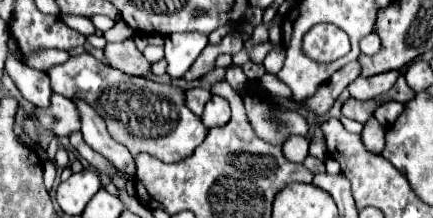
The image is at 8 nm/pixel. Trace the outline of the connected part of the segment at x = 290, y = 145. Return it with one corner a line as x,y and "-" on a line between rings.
289,135
287,141
283,143
283,151
287,157
291,157
295,161
303,161
309,153
309,143
305,143
303,137
299,137
299,135

